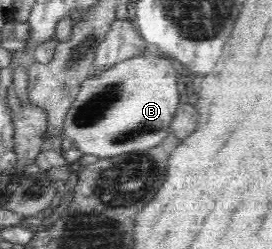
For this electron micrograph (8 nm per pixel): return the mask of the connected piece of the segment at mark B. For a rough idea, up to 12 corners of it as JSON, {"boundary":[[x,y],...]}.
{"boundary":[[174,61],[94,72],[63,137],[87,159],[156,148],[181,105]]}

